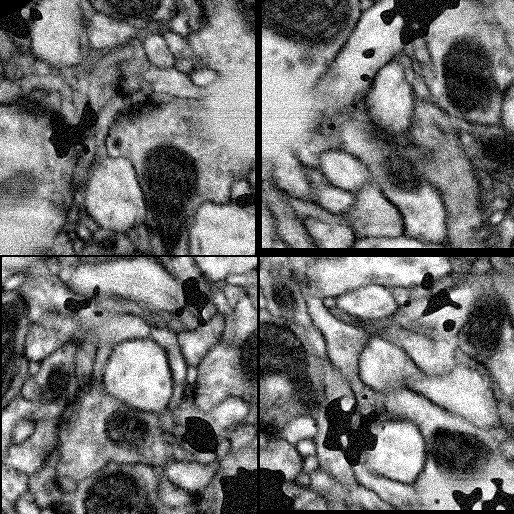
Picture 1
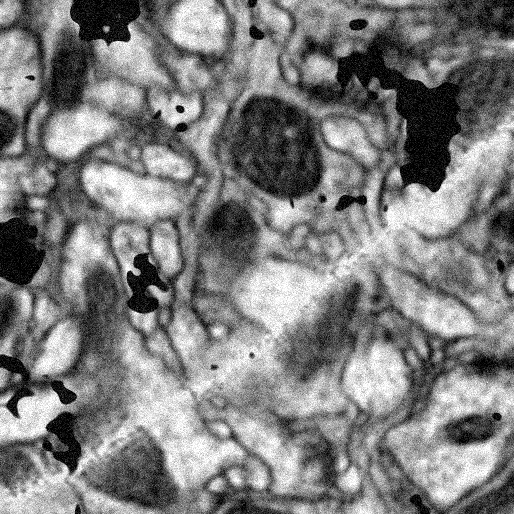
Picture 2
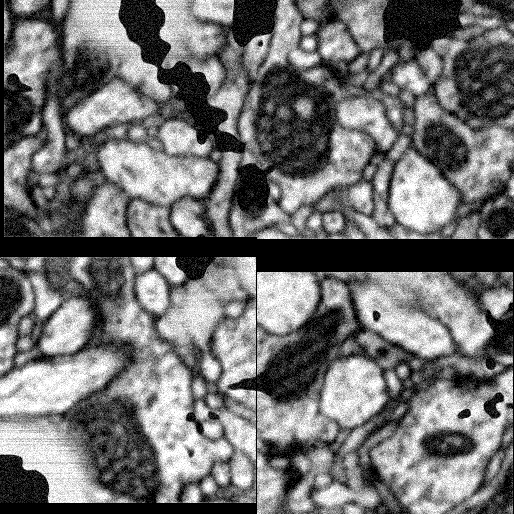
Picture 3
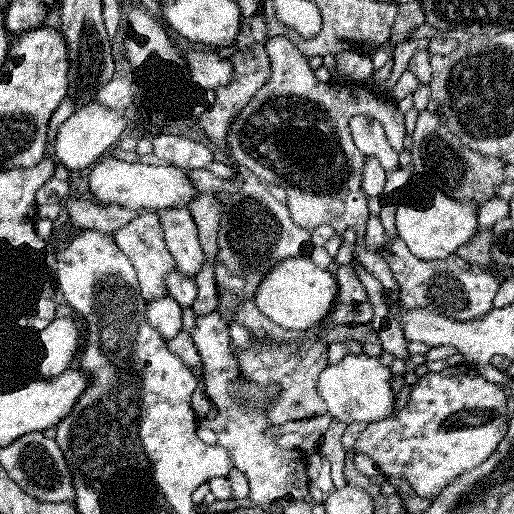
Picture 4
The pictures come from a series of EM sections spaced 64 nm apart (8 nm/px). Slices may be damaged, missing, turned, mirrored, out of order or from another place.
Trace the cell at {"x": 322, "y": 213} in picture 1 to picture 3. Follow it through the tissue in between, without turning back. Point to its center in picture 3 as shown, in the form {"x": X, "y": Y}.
{"x": 224, "y": 284}

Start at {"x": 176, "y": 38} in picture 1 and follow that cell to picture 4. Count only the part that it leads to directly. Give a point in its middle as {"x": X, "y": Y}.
{"x": 220, "y": 488}

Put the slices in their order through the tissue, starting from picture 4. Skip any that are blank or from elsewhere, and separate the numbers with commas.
4, 2, 3, 1

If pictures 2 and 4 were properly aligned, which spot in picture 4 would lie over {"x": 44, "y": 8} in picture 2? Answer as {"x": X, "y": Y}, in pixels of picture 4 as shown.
{"x": 69, "y": 11}

